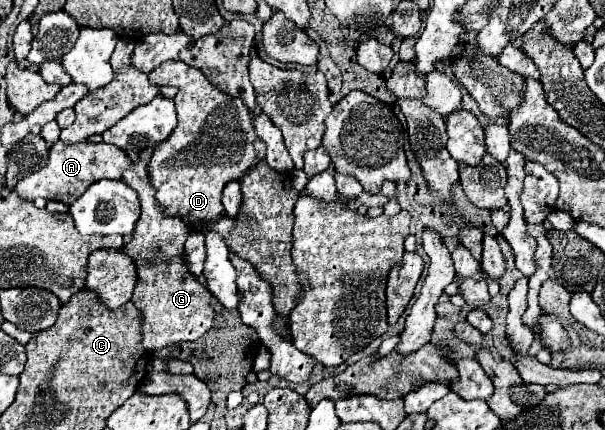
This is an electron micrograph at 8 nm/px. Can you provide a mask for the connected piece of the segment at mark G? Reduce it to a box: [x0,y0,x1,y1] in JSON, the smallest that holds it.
[121,157,215,351]

